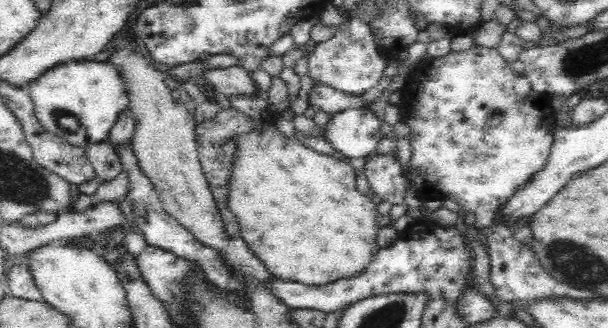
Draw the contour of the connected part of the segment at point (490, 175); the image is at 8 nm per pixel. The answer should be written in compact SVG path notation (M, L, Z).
M474 44L471 49L460 53L448 52L421 63L408 74L402 100L412 146L408 168L404 171L392 153L368 155L363 168L370 194L392 205L403 204L407 193L406 182L409 182L419 200L451 199L465 213L475 215L474 227L487 227L497 219L514 193L523 189L531 177L544 168L550 156L555 112L548 108L549 103L541 108L536 106L537 101L543 101L543 95L533 91L526 76L514 71L496 48Z

